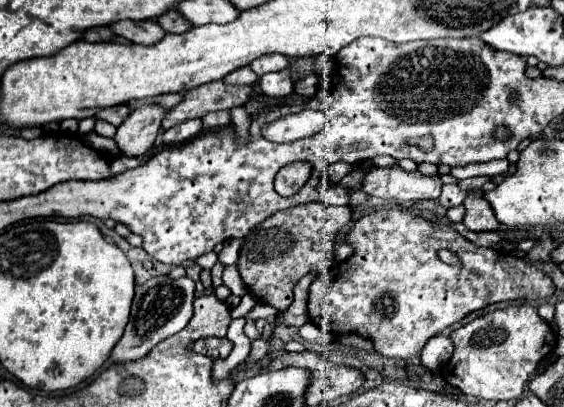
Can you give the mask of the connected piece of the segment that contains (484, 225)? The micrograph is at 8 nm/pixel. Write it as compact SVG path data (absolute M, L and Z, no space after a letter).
M478 176L478 178L466 178L458 182L460 190L470 190L466 200L462 202L466 208L464 216L464 226L472 232L486 232L486 230L500 230L500 222L494 218L492 206L484 198L482 186L490 182L488 176Z

